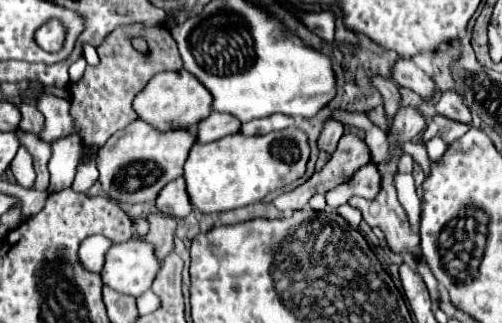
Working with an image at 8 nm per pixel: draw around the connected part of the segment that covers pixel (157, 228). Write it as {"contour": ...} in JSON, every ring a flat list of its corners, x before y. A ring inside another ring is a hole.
{"contour":[[154,213,148,217,150,223,150,233,144,237,146,243,154,245,156,257,160,259,160,263,174,253,174,229,176,229,176,219,172,217,164,217,162,213]]}

